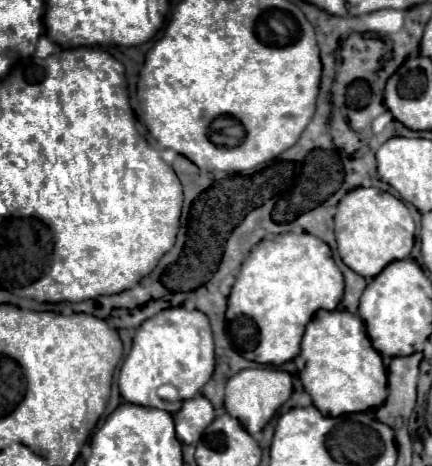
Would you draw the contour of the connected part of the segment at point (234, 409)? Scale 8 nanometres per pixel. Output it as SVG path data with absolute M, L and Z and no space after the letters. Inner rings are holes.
M246 368L226 382L224 406L226 412L238 418L240 424L250 434L256 434L272 420L276 410L290 398L290 394L292 394L292 376L288 372L274 368Z

